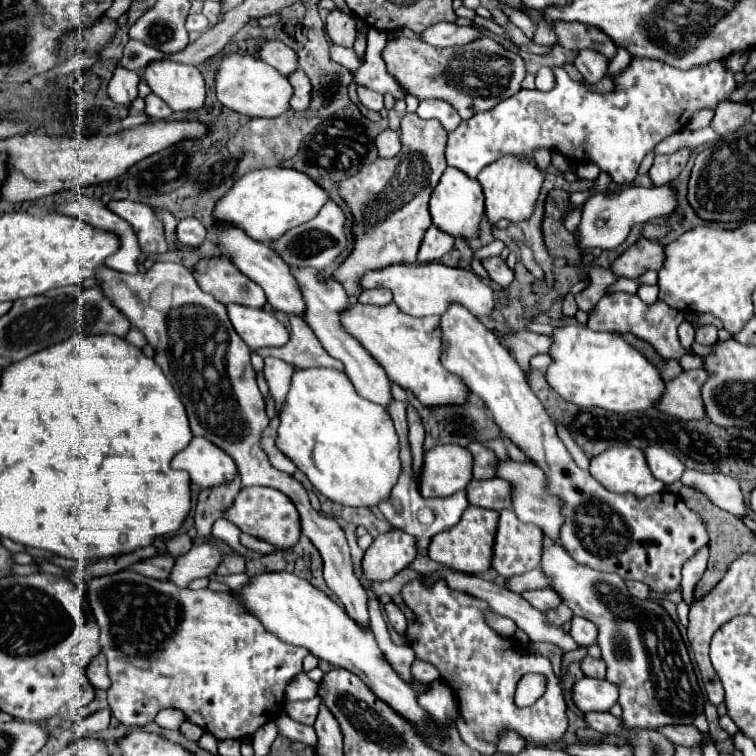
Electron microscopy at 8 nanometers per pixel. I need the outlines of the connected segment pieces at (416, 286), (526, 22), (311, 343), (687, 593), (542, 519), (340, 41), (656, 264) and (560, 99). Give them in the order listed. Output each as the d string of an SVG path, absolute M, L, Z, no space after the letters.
M440 262L428 264L394 264L384 270L368 272L362 278L364 288L384 286L394 294L394 302L402 312L412 316L428 316L428 314L444 314L452 304L466 306L474 316L488 316L494 310L494 290L482 282L472 270L450 268Z
M500 3L499 5L503 12L510 18L510 21L518 26L524 34L532 40L537 27L531 19L525 13L514 10L513 8L506 6L504 3Z
M292 318L292 340L282 348L262 348L256 354L262 358L274 356L288 362L294 368L310 368L310 366L328 366L334 370L344 370L342 362L334 360L318 342L314 332L300 318Z
M702 548L702 552L698 552L698 556L694 556L694 560L688 560L682 568L681 593L688 606L692 606L692 602L694 602L693 592L698 580L702 578L702 574L706 570L706 560L708 560L708 548Z
M498 460L496 478L508 480L512 484L512 494L510 494L512 496L512 510L516 512L518 520L536 524L538 528L542 528L546 538L550 538L554 542L560 542L558 532L560 532L560 524L562 524L562 514L560 514L558 500L554 500L554 496L550 496L546 492L546 476L542 476L542 470L534 464L530 464L530 462Z
M332 10L326 16L326 32L334 44L350 48L356 38L356 20L340 10Z
M640 238L610 268L618 278L638 278L646 270L660 270L664 264L664 244Z
M736 52L734 56L728 56L726 60L714 60L702 68L682 72L658 60L632 58L630 66L622 74L614 76L616 90L612 94L590 92L586 84L578 84L570 80L564 68L554 66L556 88L552 92L520 90L518 94L510 96L510 100L502 100L492 110L482 112L470 120L464 120L454 132L450 132L448 144L446 144L446 162L448 166L462 170L466 176L476 178L482 168L486 168L488 164L492 164L504 154L532 156L534 148L546 146L550 150L558 150L562 156L566 156L566 152L574 152L574 158L578 162L594 160L600 166L600 170L606 170L612 176L616 184L630 184L638 172L642 158L660 140L664 140L672 132L680 132L696 110L716 108L718 102L728 100L730 92L736 88L734 72L742 72L746 60L748 60L748 52Z

